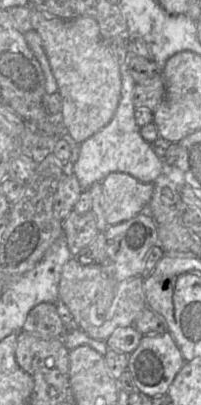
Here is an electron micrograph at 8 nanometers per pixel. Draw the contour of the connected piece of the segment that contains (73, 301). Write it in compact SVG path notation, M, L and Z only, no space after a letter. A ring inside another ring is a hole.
M71 258L63 267L59 282L59 300L62 301L72 314L73 319L89 337L106 342L118 327L133 327L139 314L147 308L146 296L141 276L129 277L123 281L116 281L103 273L101 265L82 265Z

